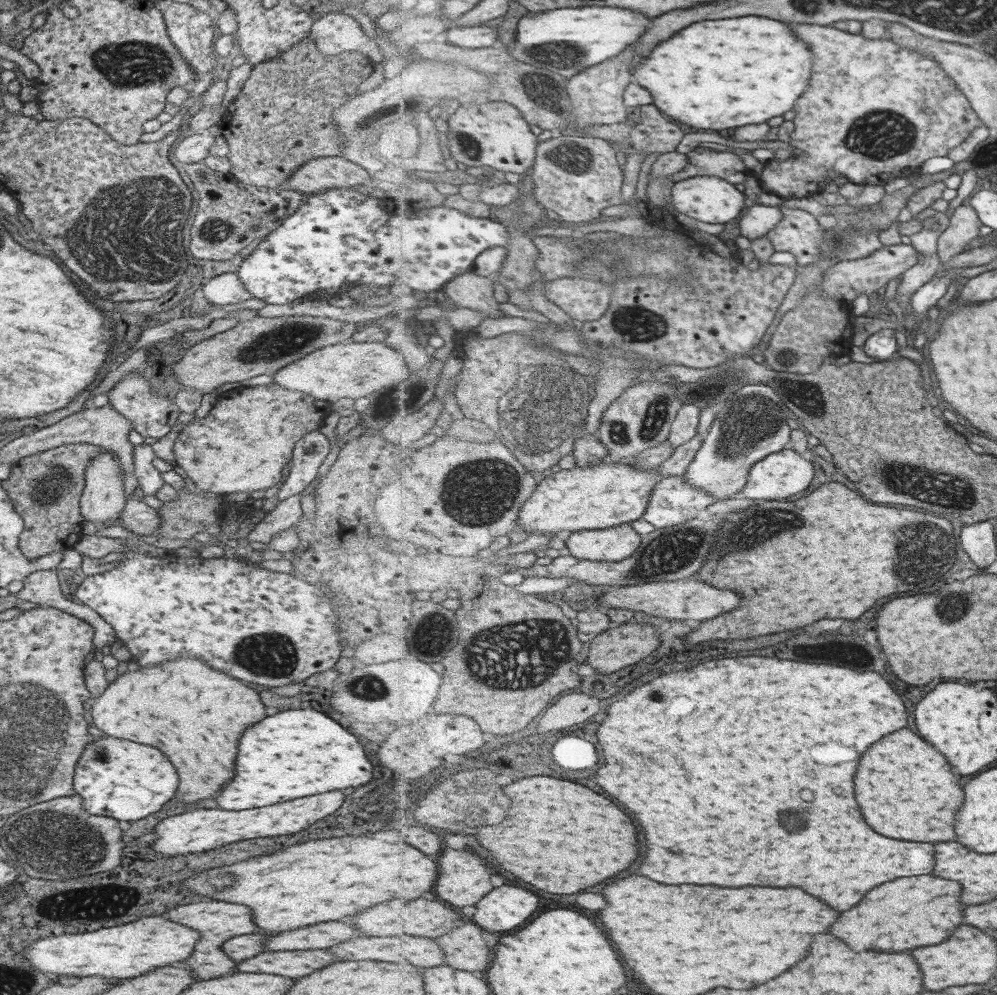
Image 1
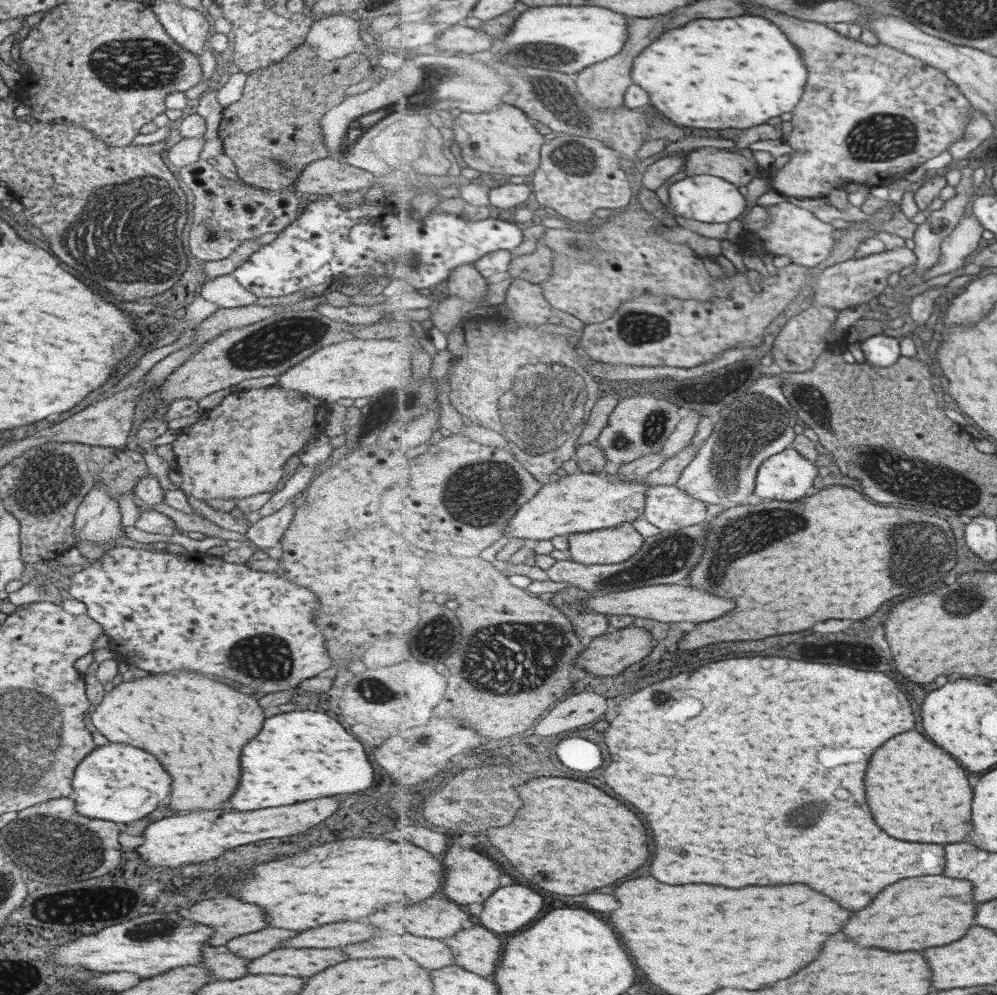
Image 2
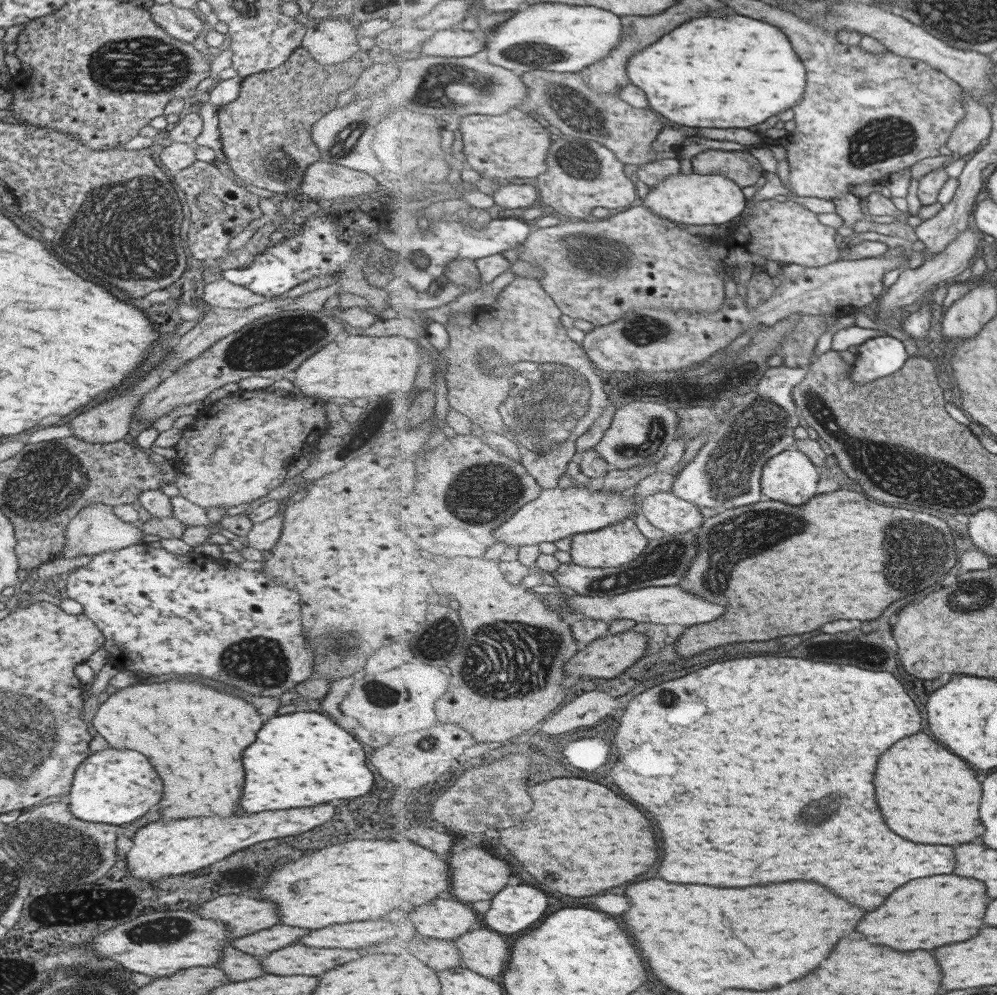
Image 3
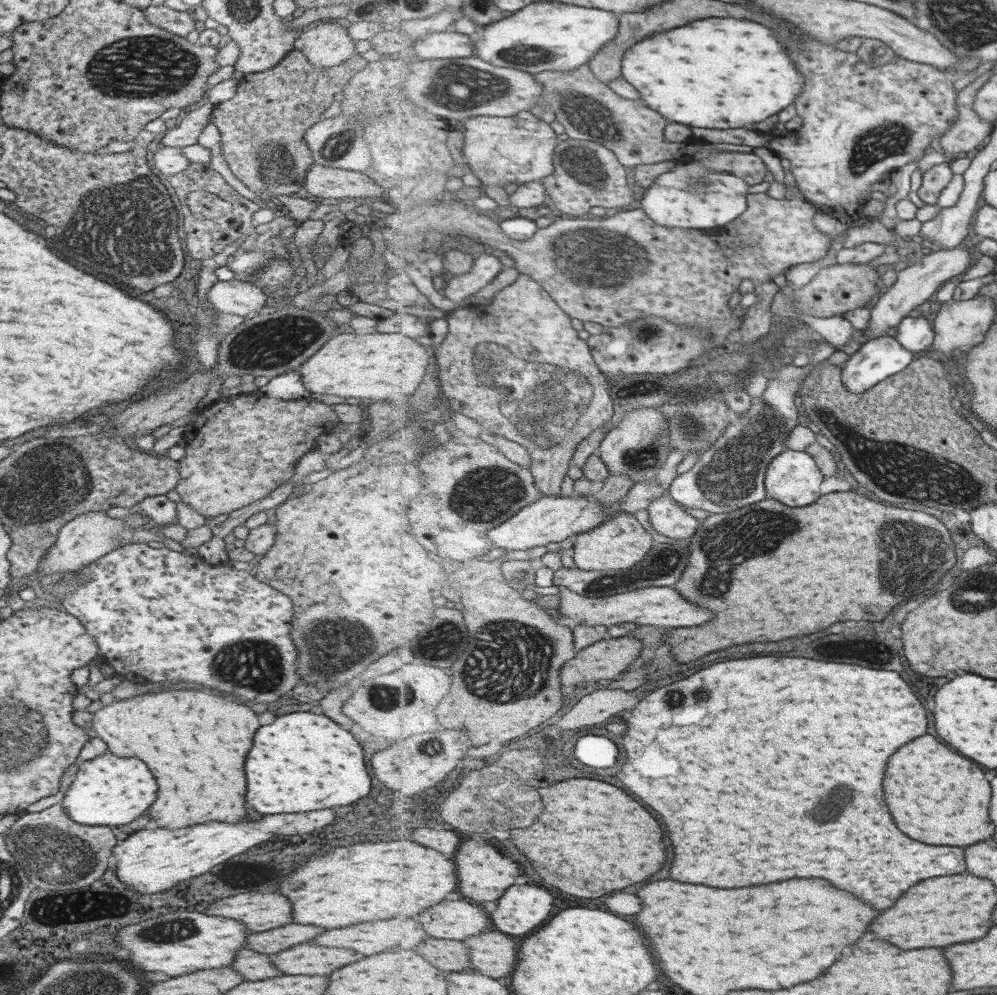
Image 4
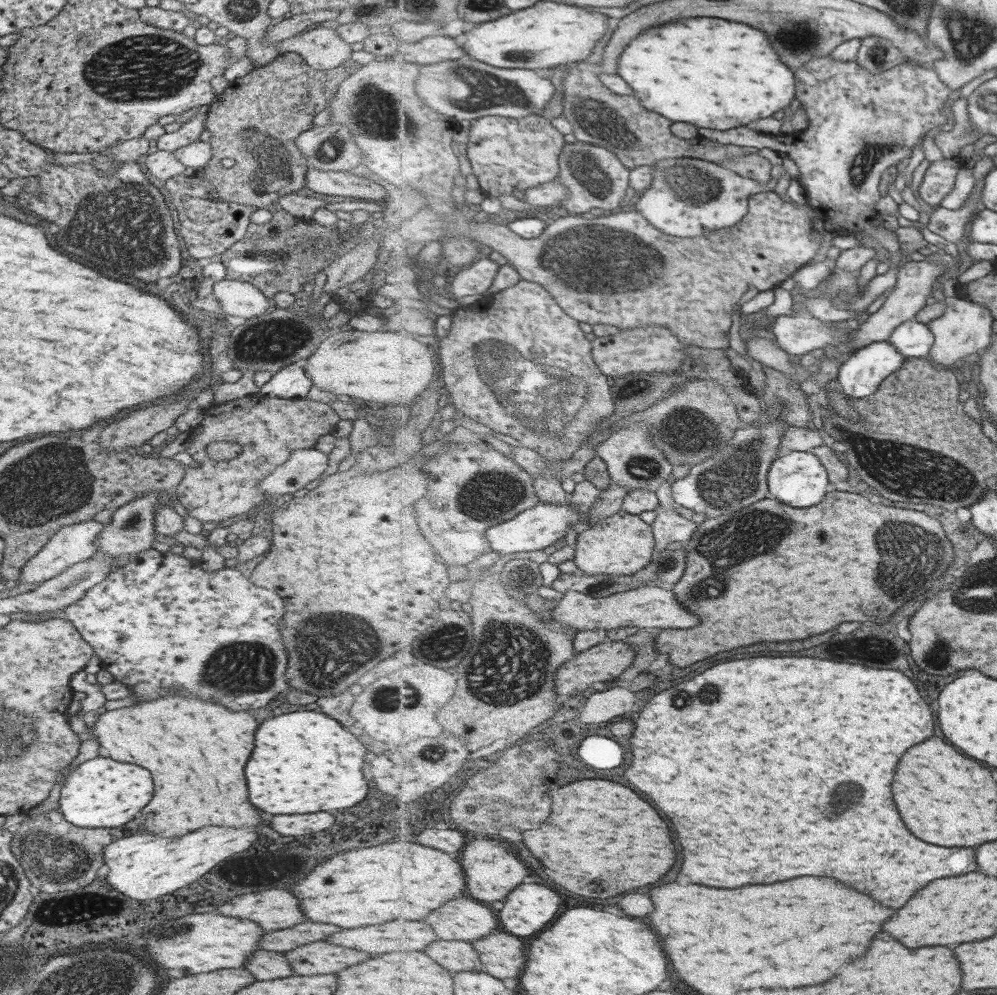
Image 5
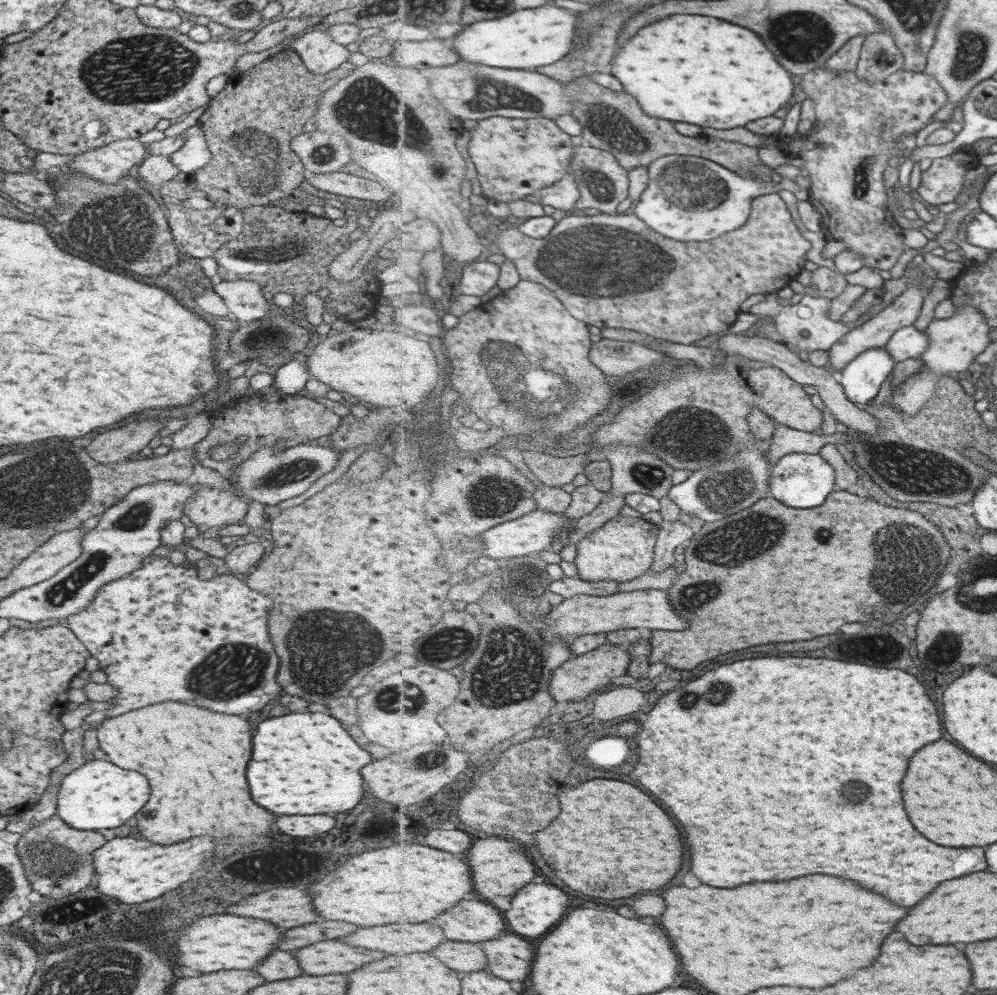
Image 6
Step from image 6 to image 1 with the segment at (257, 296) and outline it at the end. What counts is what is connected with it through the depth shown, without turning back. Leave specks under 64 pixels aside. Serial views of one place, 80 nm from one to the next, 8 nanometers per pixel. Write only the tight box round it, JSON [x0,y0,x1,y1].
[202,272,252,305]

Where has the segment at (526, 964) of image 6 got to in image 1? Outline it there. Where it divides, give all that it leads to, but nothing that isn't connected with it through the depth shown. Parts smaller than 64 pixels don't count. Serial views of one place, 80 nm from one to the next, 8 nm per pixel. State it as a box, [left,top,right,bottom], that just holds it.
[439,922,491,972]

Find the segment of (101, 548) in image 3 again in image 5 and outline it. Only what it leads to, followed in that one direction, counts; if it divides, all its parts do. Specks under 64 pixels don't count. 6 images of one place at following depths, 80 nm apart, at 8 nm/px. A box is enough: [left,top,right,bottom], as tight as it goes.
[12,520,106,584]

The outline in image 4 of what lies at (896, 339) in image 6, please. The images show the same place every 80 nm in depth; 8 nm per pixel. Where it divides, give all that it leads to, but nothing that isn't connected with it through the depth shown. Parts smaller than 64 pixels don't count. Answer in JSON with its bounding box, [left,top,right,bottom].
[895,316,936,355]

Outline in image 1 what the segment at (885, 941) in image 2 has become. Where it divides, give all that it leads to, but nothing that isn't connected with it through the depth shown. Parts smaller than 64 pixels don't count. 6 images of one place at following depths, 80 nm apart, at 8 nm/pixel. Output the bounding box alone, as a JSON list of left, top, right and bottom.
[831,874,967,952]

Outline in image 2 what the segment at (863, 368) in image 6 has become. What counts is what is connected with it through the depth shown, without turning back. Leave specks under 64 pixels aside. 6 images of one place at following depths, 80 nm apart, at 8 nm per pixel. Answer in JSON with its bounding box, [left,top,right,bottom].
[860,335,901,369]

